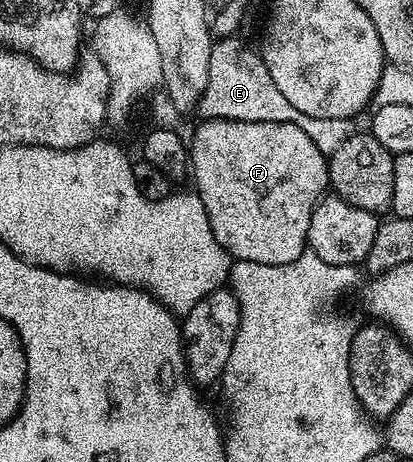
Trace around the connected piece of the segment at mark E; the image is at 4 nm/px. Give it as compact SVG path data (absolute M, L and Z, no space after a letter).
M240 37L219 38L213 42L210 54L210 68L207 75L207 86L199 99L196 113L202 119L226 118L227 120L243 120L244 122L266 122L267 124L283 124L293 122L311 140L315 140L315 148L319 152L330 155L353 134L358 133L358 123L352 118L339 120L323 120L315 116L307 116L287 104L283 92L279 92L275 80L271 80L271 72L267 72L267 64L256 49L244 46Z

